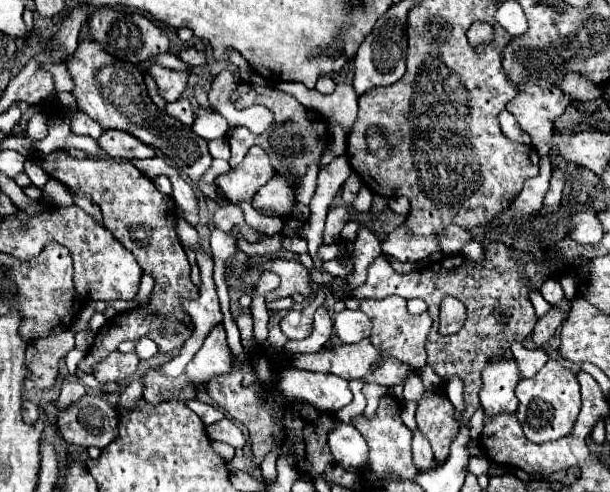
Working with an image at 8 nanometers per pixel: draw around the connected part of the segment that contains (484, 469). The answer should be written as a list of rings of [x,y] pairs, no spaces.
[[[471,457],[468,468],[476,476],[487,475],[490,468],[490,461],[486,457]]]

